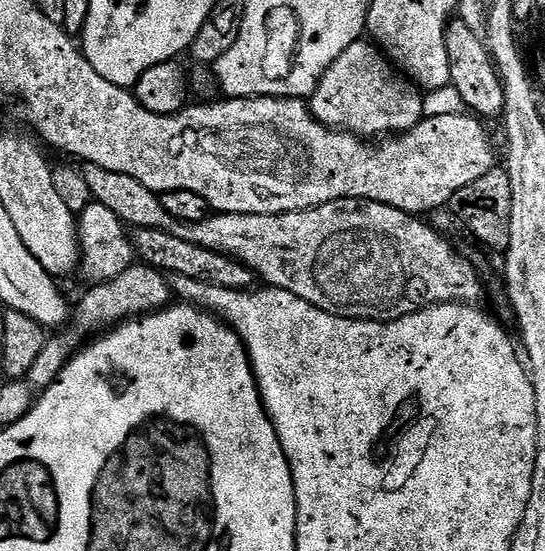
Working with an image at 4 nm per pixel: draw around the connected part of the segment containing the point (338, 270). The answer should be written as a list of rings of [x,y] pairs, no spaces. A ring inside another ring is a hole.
[[[89,164],[83,166],[82,172],[86,179],[86,184],[90,186],[90,195],[92,196],[93,202],[102,207],[106,207],[109,211],[114,211],[114,215],[118,215],[118,219],[123,221],[125,226],[131,227],[133,230],[161,229],[172,236],[177,236],[178,239],[184,239],[186,243],[196,243],[198,247],[204,247],[209,251],[216,251],[227,257],[232,257],[238,263],[250,267],[253,274],[255,274],[259,280],[260,277],[264,280],[261,282],[263,282],[265,286],[281,289],[282,291],[290,291],[290,295],[298,295],[298,299],[306,299],[306,303],[310,303],[330,315],[352,317],[355,321],[397,321],[406,315],[417,313],[419,309],[426,309],[430,305],[445,305],[451,301],[476,303],[479,302],[479,297],[484,293],[483,287],[480,286],[480,277],[476,274],[471,263],[459,257],[459,255],[452,250],[451,245],[444,239],[445,234],[443,232],[437,231],[429,222],[428,226],[427,223],[424,222],[427,220],[402,211],[401,209],[395,209],[389,205],[374,203],[373,201],[363,201],[357,197],[343,197],[334,203],[326,203],[313,209],[303,209],[302,211],[294,211],[293,213],[279,213],[278,215],[238,215],[237,213],[213,212],[209,217],[202,219],[198,223],[186,223],[185,221],[175,221],[166,211],[166,207],[160,205],[160,198],[157,193],[152,189],[147,189],[142,183],[138,183],[138,179],[130,179],[130,175],[111,173],[110,171],[106,171],[106,167]]]

